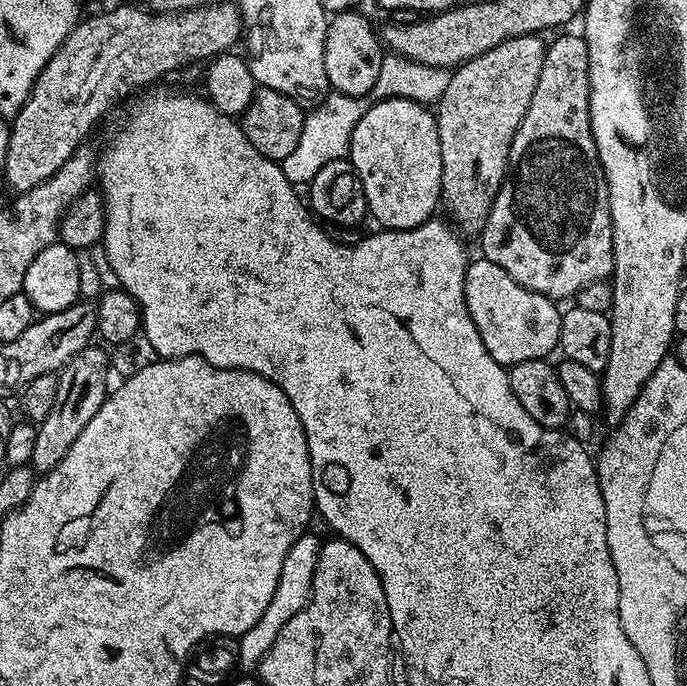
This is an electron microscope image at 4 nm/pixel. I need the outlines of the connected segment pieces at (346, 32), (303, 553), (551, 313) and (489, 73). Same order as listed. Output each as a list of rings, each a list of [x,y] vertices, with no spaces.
[[[360,10],[338,12],[329,19],[326,30],[326,78],[331,91],[367,97],[378,80],[385,55],[377,29],[376,32],[372,29],[371,22]]]
[[[305,534],[299,536],[290,546],[290,554],[286,554],[286,562],[282,562],[282,574],[278,574],[278,586],[274,590],[274,598],[270,598],[270,606],[266,606],[262,618],[250,630],[246,630],[238,637],[238,664],[242,669],[259,669],[260,659],[274,646],[274,638],[282,634],[282,626],[308,605],[312,596],[312,583],[314,582],[314,566],[318,566],[318,554],[322,543],[321,537]]]
[[[483,258],[473,259],[464,279],[466,306],[478,334],[490,350],[494,362],[511,366],[527,360],[543,360],[557,351],[560,343],[560,318],[562,315],[557,301],[538,294],[510,278],[502,266]]]
[[[540,34],[510,38],[486,54],[478,54],[459,65],[449,75],[446,90],[434,108],[438,126],[438,146],[442,146],[442,208],[448,211],[447,219],[454,222],[465,237],[475,237],[486,226],[486,218],[494,206],[494,198],[508,170],[508,155],[514,142],[514,134],[530,110],[530,98],[534,98],[534,86],[538,86],[538,74],[542,74],[545,37]]]

